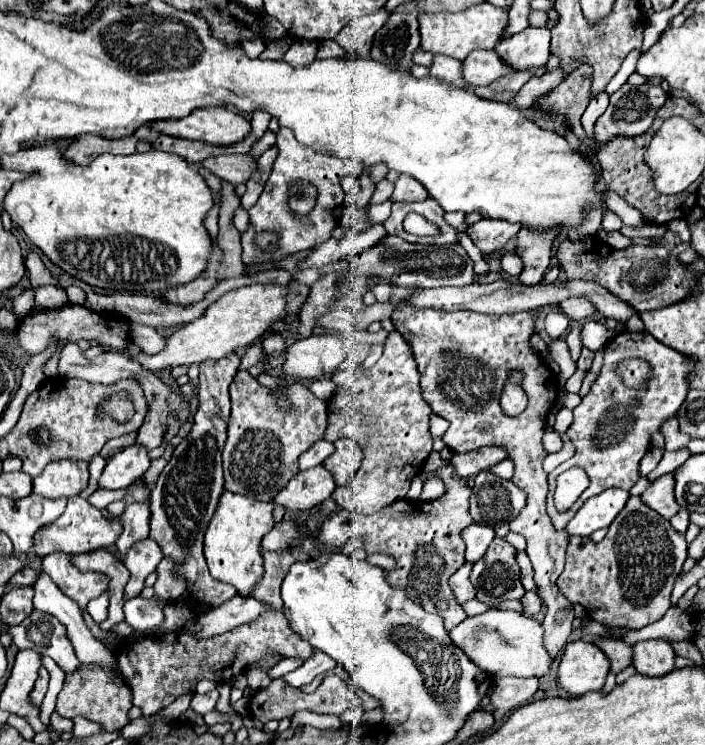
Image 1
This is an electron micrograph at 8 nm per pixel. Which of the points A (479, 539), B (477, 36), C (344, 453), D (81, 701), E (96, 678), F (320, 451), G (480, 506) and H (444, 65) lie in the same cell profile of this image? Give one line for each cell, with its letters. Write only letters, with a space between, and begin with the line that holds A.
A
B
C
D E
F
G
H

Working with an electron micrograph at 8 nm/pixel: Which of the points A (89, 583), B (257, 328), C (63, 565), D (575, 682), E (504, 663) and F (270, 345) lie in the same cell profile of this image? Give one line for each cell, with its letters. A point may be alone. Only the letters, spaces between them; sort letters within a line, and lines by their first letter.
A C
B
D
E
F

